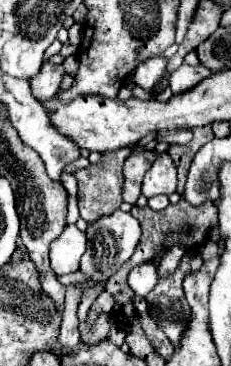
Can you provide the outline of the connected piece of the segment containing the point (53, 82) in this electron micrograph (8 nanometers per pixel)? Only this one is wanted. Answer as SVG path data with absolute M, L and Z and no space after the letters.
M45 62L41 66L41 72L39 76L33 76L31 80L31 90L33 90L33 96L37 100L47 100L47 98L53 98L61 86L61 80L65 76L65 70L63 66L57 66L57 64L51 64L51 62Z

